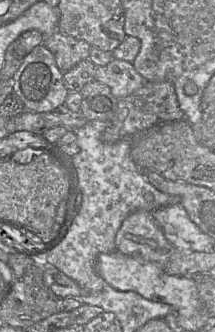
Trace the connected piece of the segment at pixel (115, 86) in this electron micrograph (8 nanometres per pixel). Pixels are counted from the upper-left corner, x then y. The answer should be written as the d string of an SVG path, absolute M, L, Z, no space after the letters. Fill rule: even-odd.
M115 58L105 66L96 66L95 71L95 80L107 85L117 100L129 96L146 82L132 63Z

